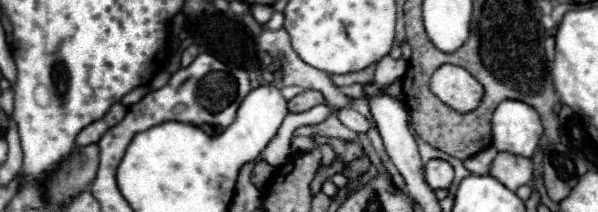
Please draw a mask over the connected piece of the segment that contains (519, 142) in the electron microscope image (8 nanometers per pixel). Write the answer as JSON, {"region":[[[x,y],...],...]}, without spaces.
{"region":[[[504,100],[494,110],[492,144],[496,150],[532,158],[542,136],[544,124],[532,106],[520,100]]]}

